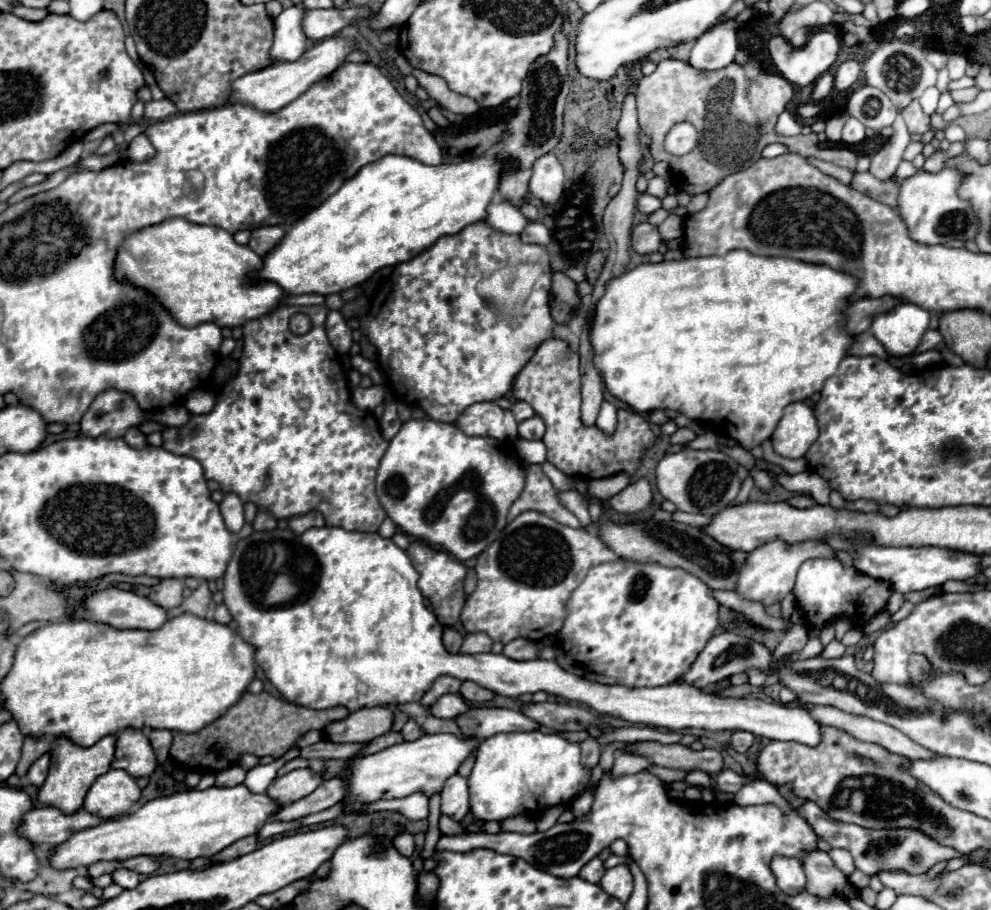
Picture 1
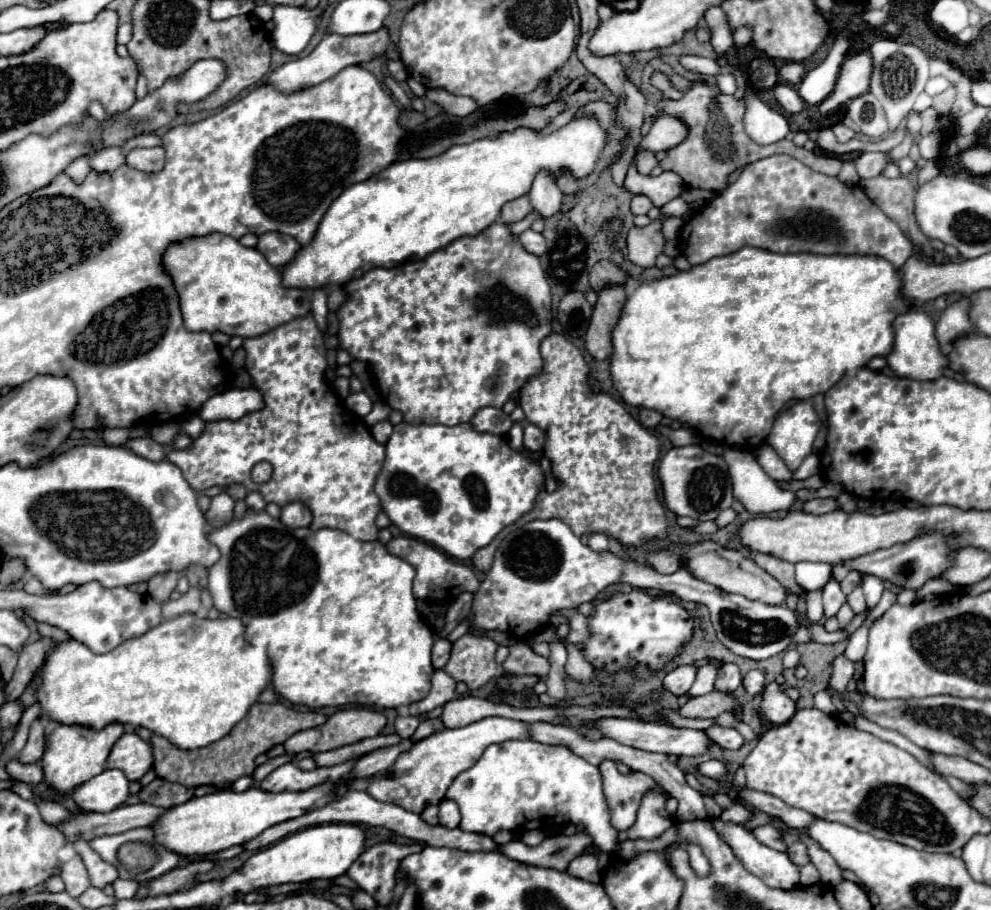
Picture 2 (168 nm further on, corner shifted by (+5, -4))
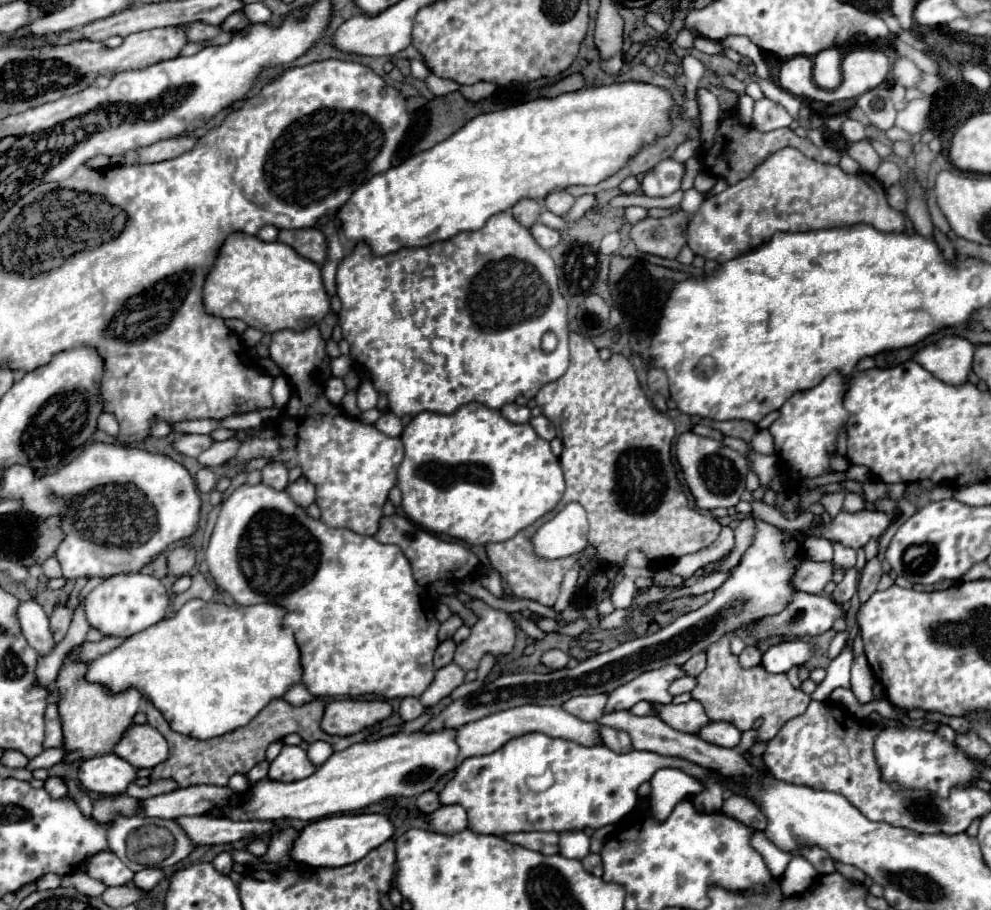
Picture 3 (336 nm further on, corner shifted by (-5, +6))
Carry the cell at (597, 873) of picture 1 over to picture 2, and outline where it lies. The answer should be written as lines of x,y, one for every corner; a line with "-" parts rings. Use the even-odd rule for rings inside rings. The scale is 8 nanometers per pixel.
581,854
575,860
571,860
571,864
567,866
567,872
575,878
585,880
585,882
593,882
593,884
601,882
597,856
593,856
593,854

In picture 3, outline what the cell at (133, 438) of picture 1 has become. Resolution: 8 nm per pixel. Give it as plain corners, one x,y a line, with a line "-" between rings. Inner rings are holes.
183,434
173,442
173,448
183,456
197,458
205,448
209,448
213,440
209,436
195,436
195,434

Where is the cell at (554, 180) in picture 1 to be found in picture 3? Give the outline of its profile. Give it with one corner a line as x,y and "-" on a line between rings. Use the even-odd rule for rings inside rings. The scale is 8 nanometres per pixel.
553,190
545,196
545,208
557,216
565,214
573,206
573,202
575,202
575,198
567,190

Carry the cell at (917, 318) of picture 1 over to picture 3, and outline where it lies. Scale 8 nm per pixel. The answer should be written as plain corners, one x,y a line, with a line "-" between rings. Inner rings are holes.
941,338
933,344
919,348
911,360
929,370
945,384
963,384
971,370
975,346
967,338

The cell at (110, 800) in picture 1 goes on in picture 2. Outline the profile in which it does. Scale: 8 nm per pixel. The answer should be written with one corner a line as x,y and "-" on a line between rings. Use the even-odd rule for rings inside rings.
117,768
103,770
73,790
73,800
83,812
111,812
129,796
129,780

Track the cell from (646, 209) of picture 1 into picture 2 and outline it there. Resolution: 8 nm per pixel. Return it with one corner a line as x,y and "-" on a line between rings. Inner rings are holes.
643,194
633,196
633,200
631,200
631,212
633,214
647,214
651,208
653,208
653,202
647,196
643,196

